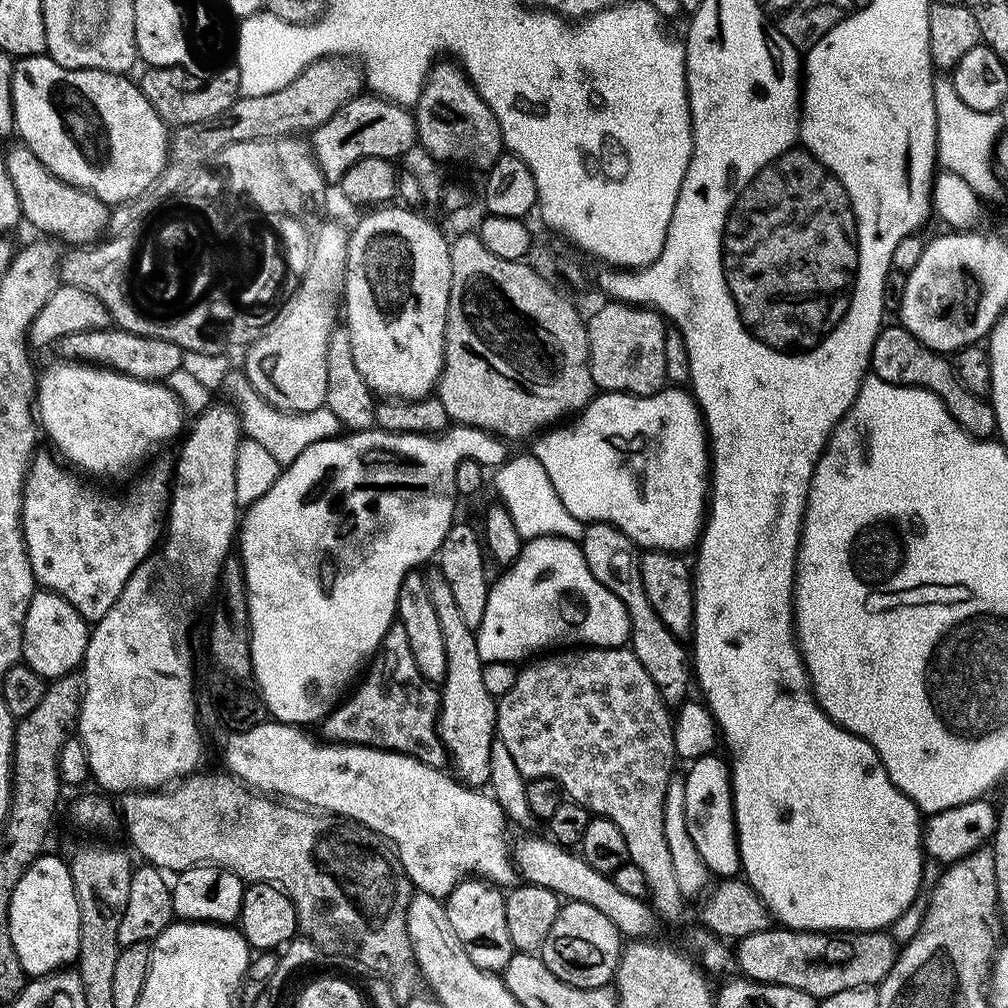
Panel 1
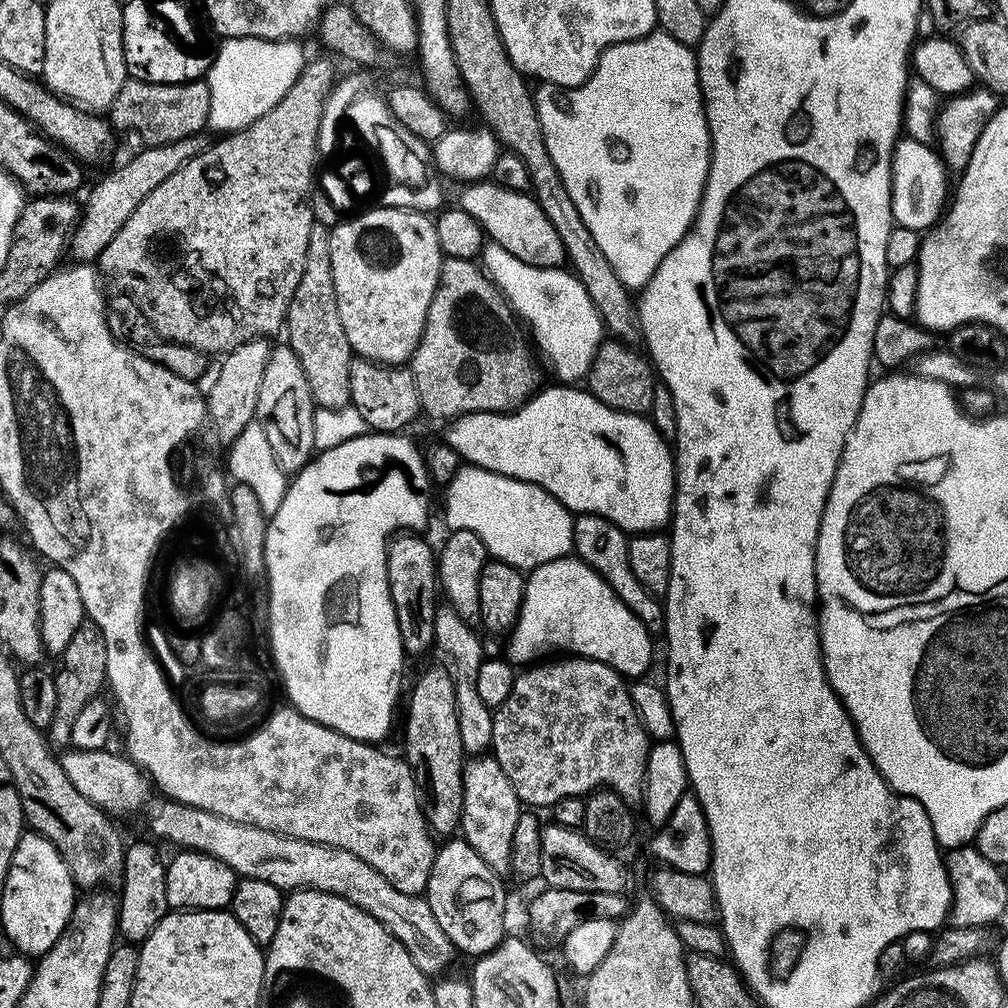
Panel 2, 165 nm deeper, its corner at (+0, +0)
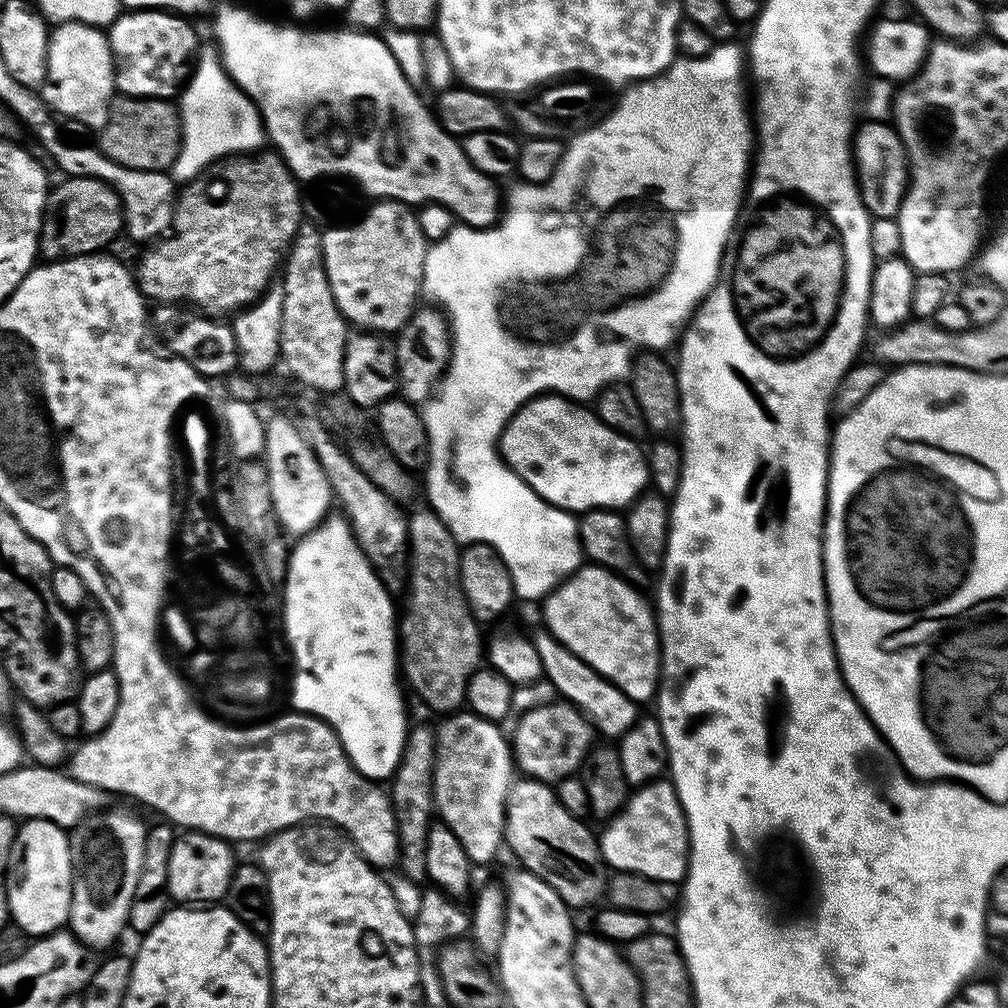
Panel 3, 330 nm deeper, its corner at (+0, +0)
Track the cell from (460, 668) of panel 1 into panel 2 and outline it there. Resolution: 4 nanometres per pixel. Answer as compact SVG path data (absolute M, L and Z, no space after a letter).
M444 668L426 669L412 688L412 697L408 700L408 721L404 724L403 755L416 775L421 793L426 797L423 809L429 829L437 837L448 838L460 827L466 753L456 713L456 682L453 673Z

